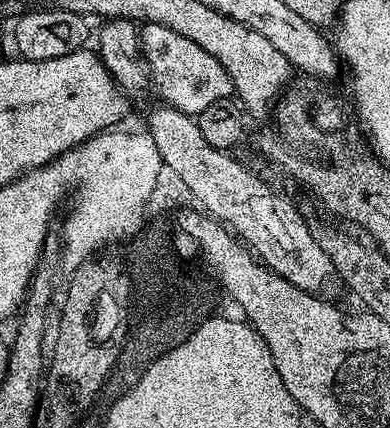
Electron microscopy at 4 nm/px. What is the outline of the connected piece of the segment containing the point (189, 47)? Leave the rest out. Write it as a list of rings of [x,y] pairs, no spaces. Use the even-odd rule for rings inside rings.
[[[146,23],[141,30],[141,50],[151,66],[154,85],[159,85],[159,94],[164,103],[177,108],[182,114],[197,116],[213,100],[230,98],[233,94],[231,77],[217,65],[213,56],[205,52],[193,40],[165,28],[161,24]]]

